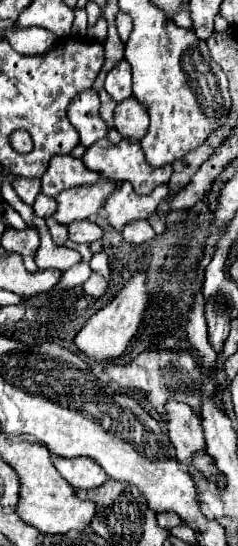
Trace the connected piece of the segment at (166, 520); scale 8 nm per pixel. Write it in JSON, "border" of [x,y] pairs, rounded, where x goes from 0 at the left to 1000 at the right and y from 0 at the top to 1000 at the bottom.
{"border":[[[681,938],[681,941],[664,941],[664,960],[672,960],[681,967],[697,967],[697,971],[748,963],[756,956],[765,956],[765,952],[756,952],[748,941],[731,941],[731,938]]]}

